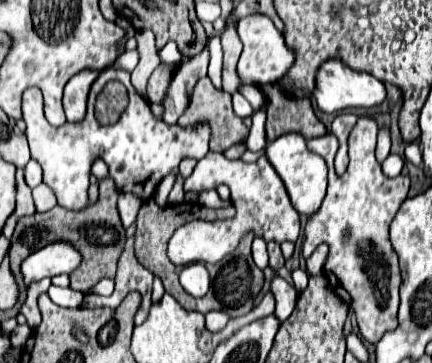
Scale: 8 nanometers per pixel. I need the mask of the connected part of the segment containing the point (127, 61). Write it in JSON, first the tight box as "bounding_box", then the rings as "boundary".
{"bounding_box":[116,50,139,71],"boundary":[[[126,50],[116,61],[116,67],[124,69],[124,71],[132,71],[137,66],[139,55],[137,50]]]}

